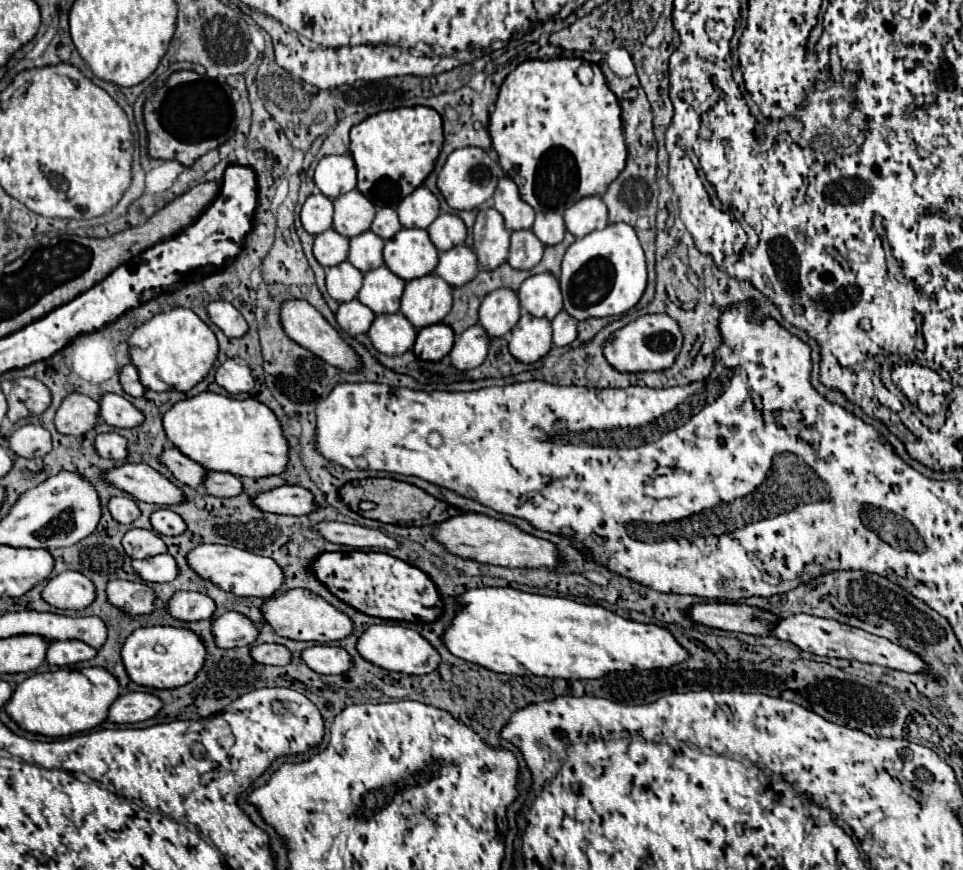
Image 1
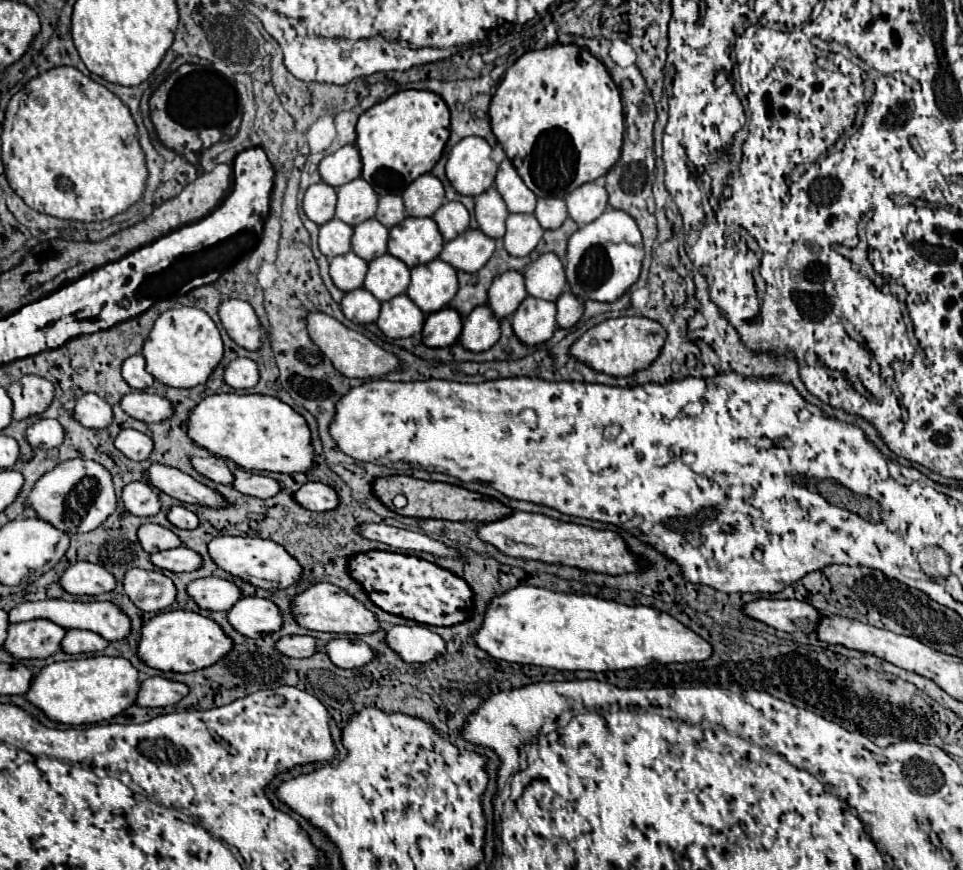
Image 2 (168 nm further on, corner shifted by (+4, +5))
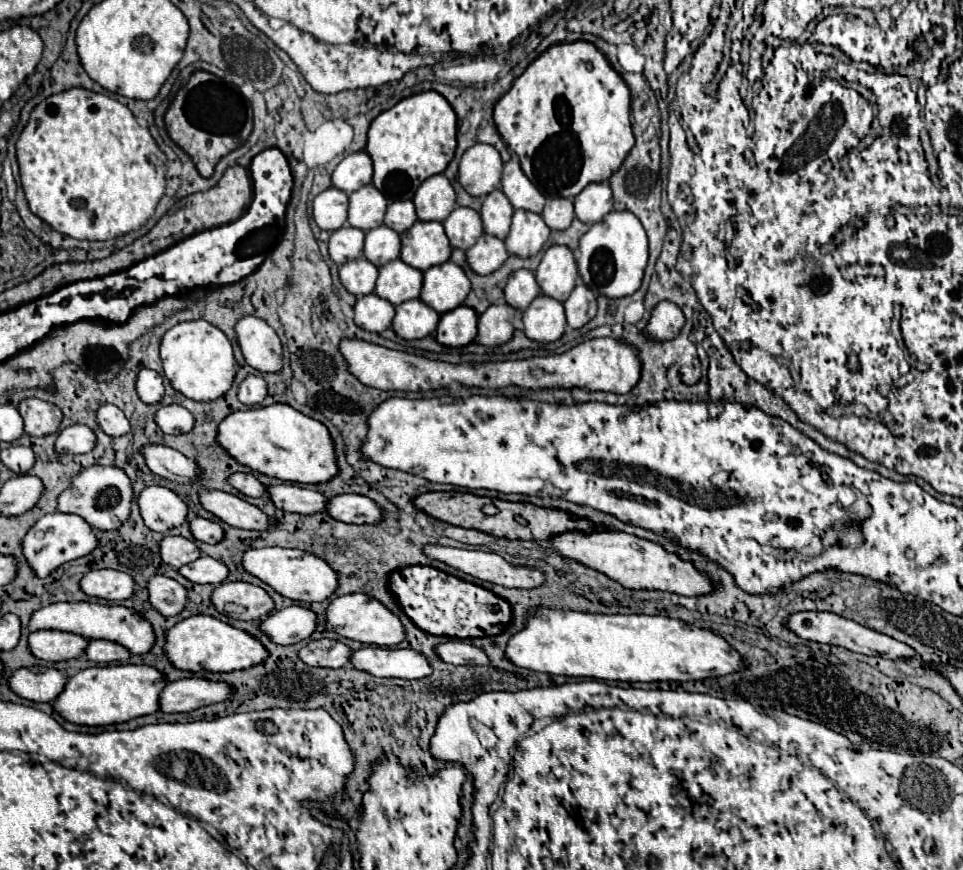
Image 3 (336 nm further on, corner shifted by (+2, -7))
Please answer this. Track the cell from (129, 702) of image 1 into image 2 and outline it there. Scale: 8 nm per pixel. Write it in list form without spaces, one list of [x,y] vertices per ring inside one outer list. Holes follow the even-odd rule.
[[[153,676],[141,684],[141,692],[137,694],[137,704],[147,708],[171,706],[171,704],[177,704],[183,696],[187,696],[187,692],[189,692],[189,686],[183,682],[167,680],[163,676]]]

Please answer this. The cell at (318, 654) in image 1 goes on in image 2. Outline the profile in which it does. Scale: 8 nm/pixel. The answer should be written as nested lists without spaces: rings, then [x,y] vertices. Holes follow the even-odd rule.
[[[331,640],[325,646],[327,656],[339,668],[361,668],[377,658],[377,652],[363,640]]]

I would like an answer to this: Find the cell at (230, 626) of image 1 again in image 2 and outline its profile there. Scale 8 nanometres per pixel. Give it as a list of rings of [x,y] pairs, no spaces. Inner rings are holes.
[[[243,596],[231,610],[229,622],[237,632],[249,638],[259,638],[265,634],[273,634],[281,628],[283,616],[275,602],[259,596]]]

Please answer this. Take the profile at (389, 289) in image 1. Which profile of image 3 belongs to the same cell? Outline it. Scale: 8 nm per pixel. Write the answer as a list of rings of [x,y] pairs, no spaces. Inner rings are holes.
[[[393,260],[379,268],[375,294],[397,306],[401,302],[417,298],[421,282],[423,282],[421,270],[415,270],[401,260]]]

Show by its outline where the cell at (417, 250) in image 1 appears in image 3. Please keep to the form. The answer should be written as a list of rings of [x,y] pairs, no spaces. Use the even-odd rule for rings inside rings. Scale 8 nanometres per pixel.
[[[415,222],[401,234],[401,260],[421,272],[447,262],[451,246],[441,222]]]

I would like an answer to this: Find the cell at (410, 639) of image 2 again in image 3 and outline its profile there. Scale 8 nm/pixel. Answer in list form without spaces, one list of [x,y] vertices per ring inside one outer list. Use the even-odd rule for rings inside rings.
[[[449,640],[445,644],[435,646],[437,656],[447,664],[487,664],[487,656],[483,650],[463,644],[461,640]]]

